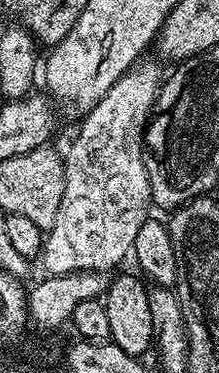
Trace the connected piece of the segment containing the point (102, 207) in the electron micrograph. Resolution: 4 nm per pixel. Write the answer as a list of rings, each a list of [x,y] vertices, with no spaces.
[[[140,61],[126,70],[117,84],[105,92],[103,99],[87,111],[71,147],[65,150],[65,196],[61,196],[61,208],[57,208],[57,220],[53,220],[53,228],[46,231],[41,255],[41,263],[48,275],[76,274],[82,270],[111,272],[126,254],[128,257],[134,251],[137,232],[149,217],[150,210],[147,209],[153,206],[149,176],[143,163],[143,131],[147,128],[147,120],[153,113],[165,78],[164,71],[159,71],[157,63],[147,61]]]

